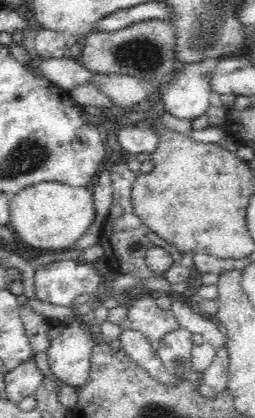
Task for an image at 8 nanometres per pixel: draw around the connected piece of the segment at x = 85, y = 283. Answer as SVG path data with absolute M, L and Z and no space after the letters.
M81 259L75 261L56 261L39 266L34 277L38 300L75 310L76 306L73 303L76 297L83 294L93 294L104 286L104 278L93 266L90 263L83 263Z

